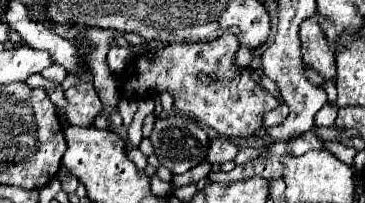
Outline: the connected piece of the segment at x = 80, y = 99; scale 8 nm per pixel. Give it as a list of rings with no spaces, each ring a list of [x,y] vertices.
[[[91,80],[77,82],[69,90],[65,90],[65,98],[69,100],[67,118],[71,124],[77,126],[91,126],[93,118],[101,112],[103,104]]]

